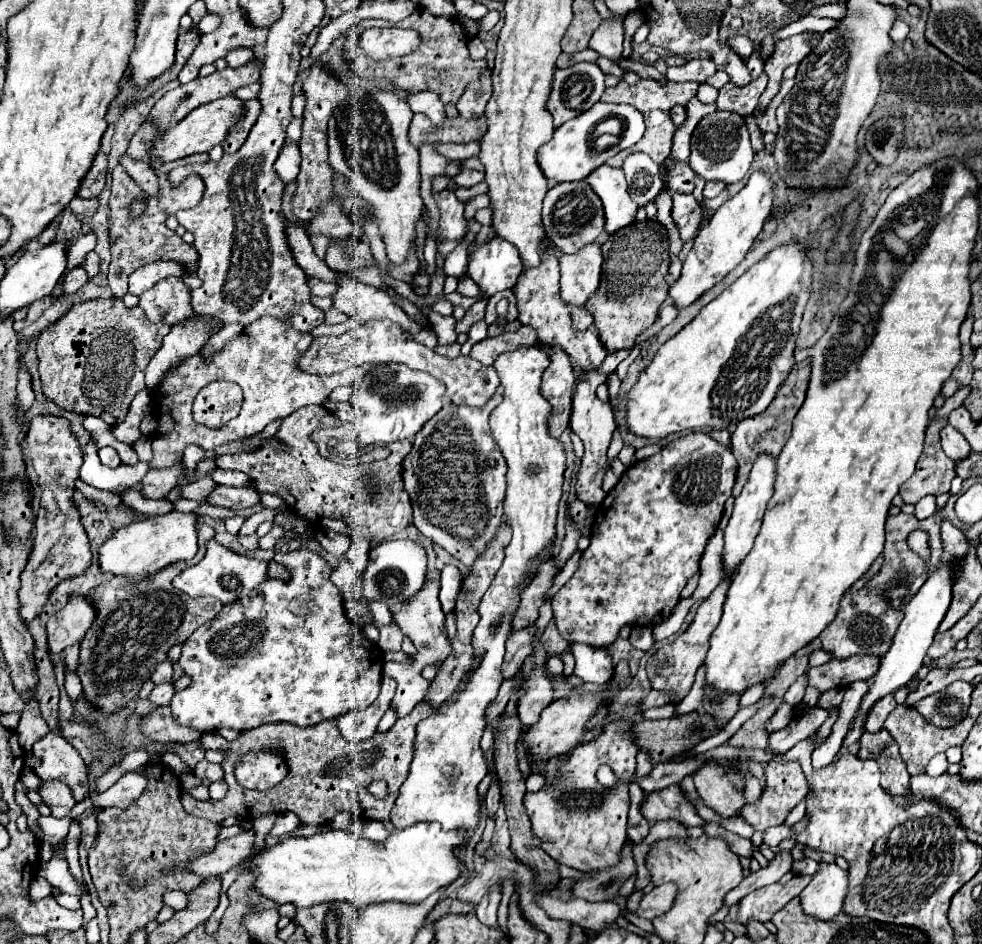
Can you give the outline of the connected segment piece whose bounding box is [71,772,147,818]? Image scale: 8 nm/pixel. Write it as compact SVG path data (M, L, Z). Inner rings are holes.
M129 772L123 778L119 778L109 790L101 792L97 798L89 798L85 802L75 804L75 808L73 808L71 814L77 818L79 814L83 814L93 804L103 806L103 808L107 808L107 806L129 808L141 796L141 792L145 790L145 786L147 786L147 776L145 774L141 774L141 772Z

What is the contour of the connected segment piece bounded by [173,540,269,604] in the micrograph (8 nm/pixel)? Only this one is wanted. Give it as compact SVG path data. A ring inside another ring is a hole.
M211 540L207 544L207 554L205 558L195 564L185 568L175 580L173 586L183 590L185 594L193 596L193 598L201 598L201 596L213 596L217 598L221 604L231 604L237 602L239 598L249 596L249 592L253 592L261 582L269 580L269 570L267 570L267 562L263 560L255 560L255 558L247 558L247 556L239 556L231 550L227 550L225 546L217 544L215 540Z

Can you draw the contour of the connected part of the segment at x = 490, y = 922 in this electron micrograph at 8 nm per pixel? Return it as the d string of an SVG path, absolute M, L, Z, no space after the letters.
M497 886L491 888L491 894L483 898L483 902L475 908L475 914L479 918L479 922L483 922L485 926L493 928L497 924L497 908L499 908L499 900L501 900L501 890Z

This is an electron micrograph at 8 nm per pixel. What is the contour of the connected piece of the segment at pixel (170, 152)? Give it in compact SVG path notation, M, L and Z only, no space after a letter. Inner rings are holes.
M223 96L223 98L217 98L209 104L203 104L201 108L195 108L189 116L185 116L175 128L171 128L169 132L163 132L161 134L163 140L155 146L155 150L151 154L161 158L163 162L171 162L171 160L191 156L191 154L209 152L213 146L223 144L229 130L233 126L237 126L239 120L243 118L243 112L245 112L245 102L237 96Z

